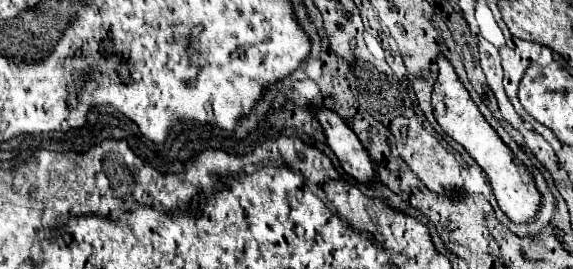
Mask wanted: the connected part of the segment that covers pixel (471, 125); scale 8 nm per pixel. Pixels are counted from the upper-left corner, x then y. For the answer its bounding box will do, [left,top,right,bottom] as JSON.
[432,55,540,223]

